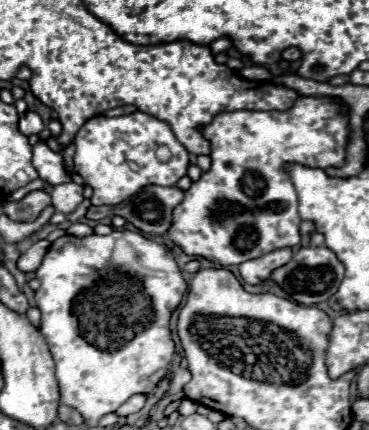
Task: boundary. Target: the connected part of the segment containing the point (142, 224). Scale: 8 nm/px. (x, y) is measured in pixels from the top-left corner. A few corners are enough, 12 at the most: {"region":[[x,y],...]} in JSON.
{"region":[[148,186],[118,206],[92,206],[86,218],[118,214],[162,236],[184,192]]}

